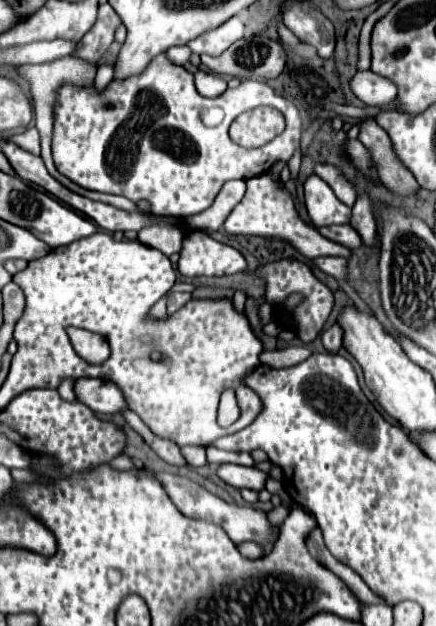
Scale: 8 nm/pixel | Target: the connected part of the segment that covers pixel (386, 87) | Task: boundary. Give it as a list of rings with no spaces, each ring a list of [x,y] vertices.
[[[370,69],[368,71],[358,71],[354,75],[352,91],[356,93],[356,97],[360,101],[364,101],[370,107],[386,105],[398,95],[398,89],[396,89],[394,81],[388,81],[388,77],[376,75]]]

